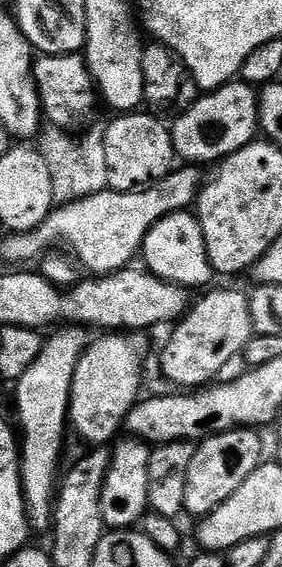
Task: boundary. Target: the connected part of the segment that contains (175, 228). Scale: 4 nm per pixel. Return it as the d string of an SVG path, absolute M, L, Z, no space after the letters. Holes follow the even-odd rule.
M176 211L172 215L162 217L148 230L142 248L143 266L153 275L164 279L167 283L176 283L189 289L204 289L214 279L214 272L208 254L206 241L202 233L202 225L195 214L188 211ZM208 283L208 284L207 284Z

